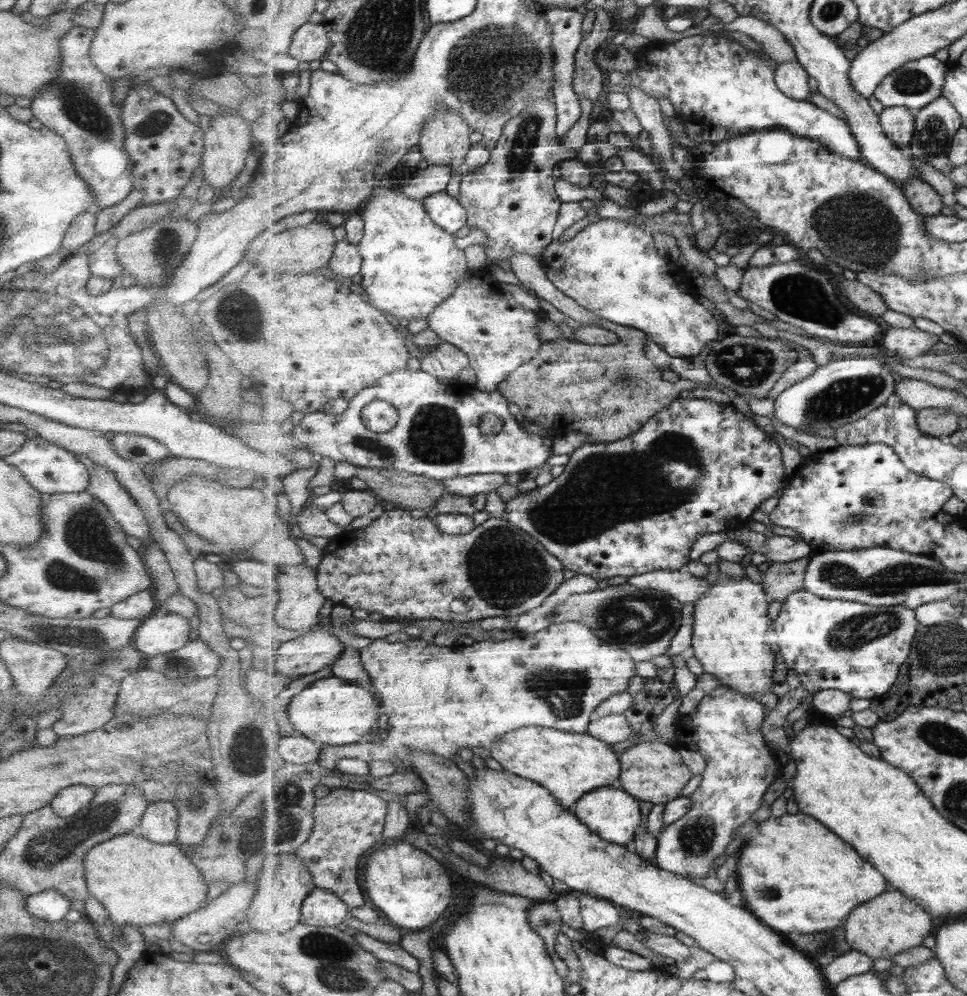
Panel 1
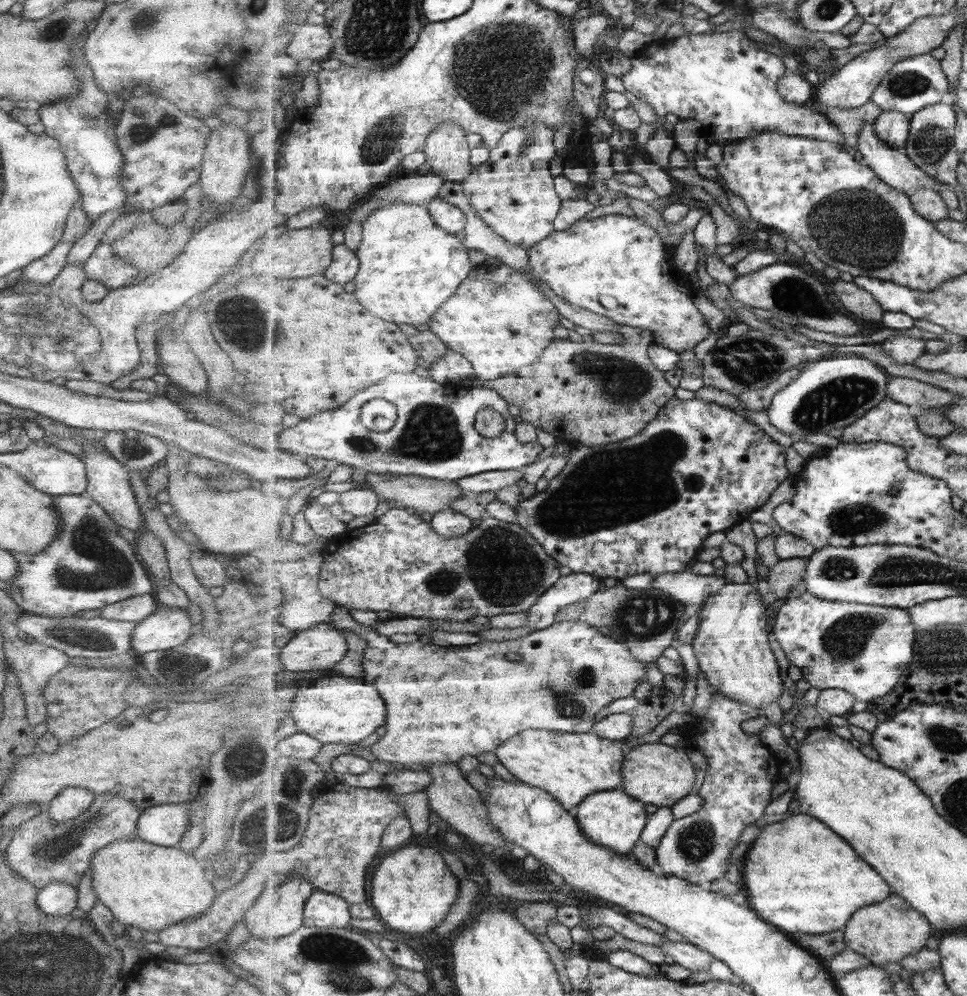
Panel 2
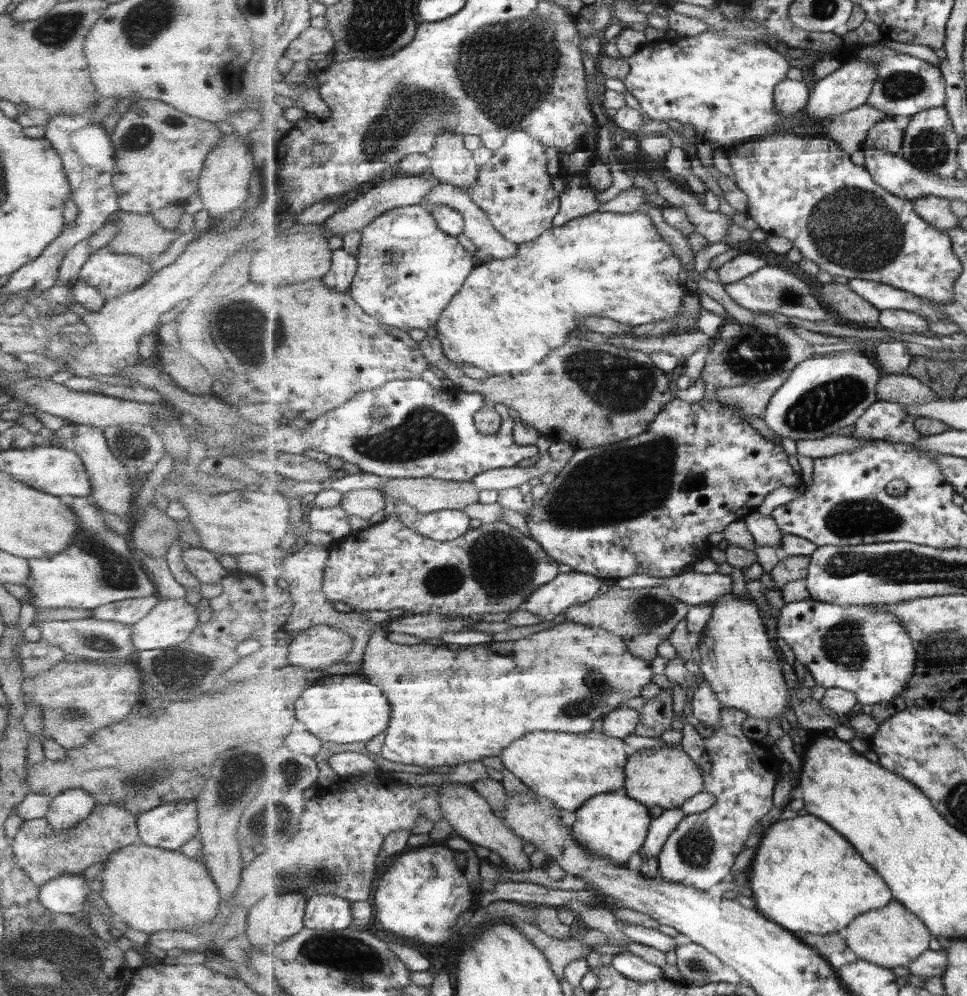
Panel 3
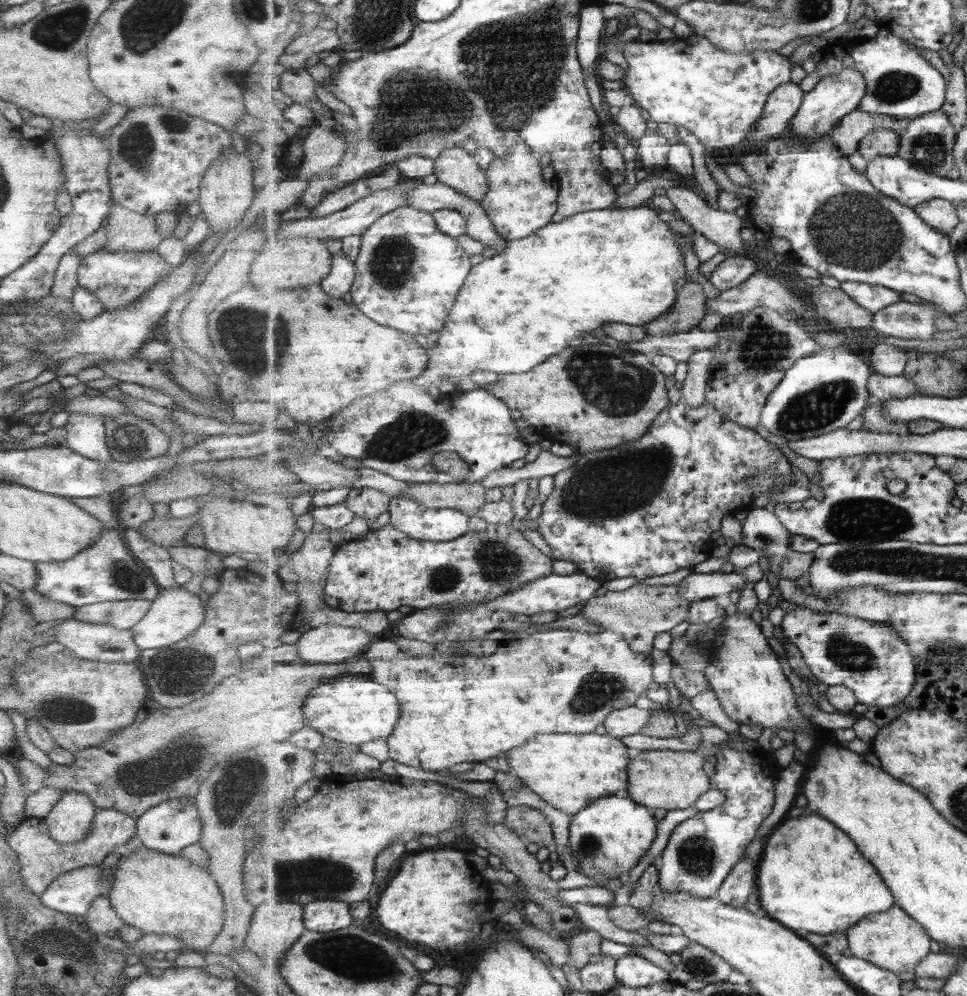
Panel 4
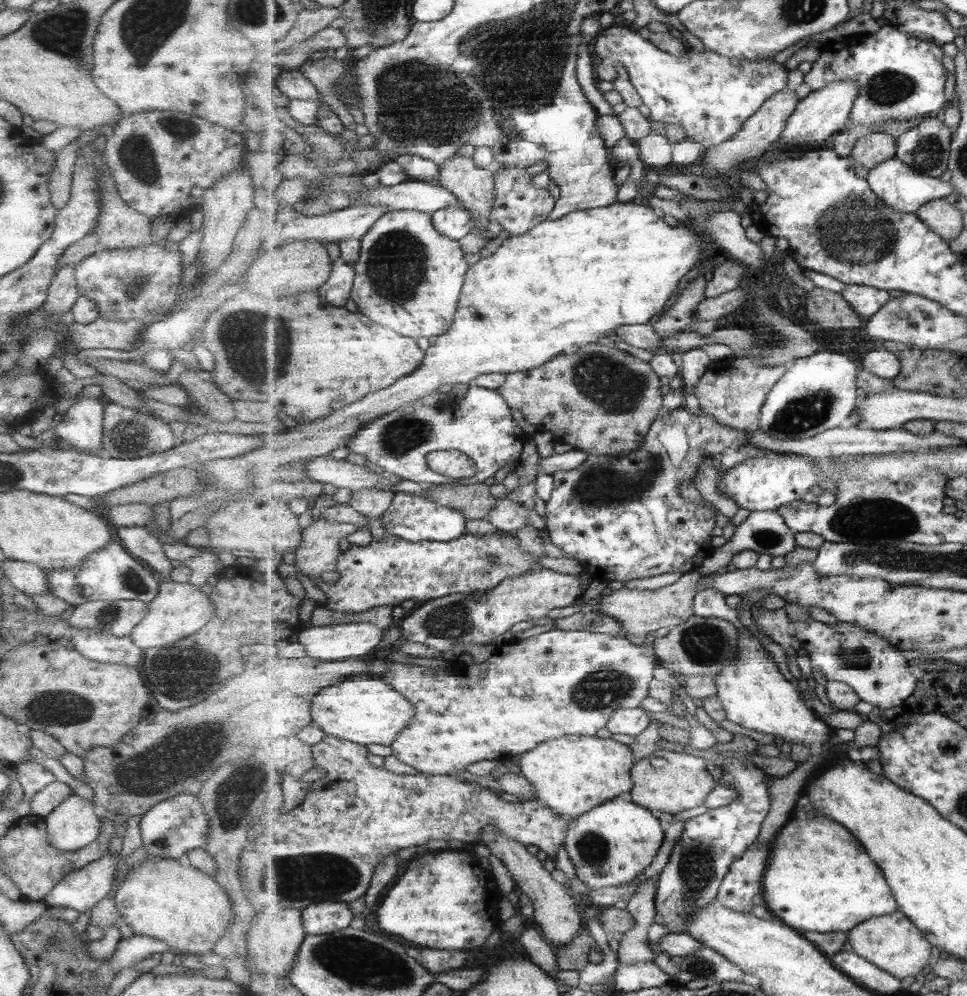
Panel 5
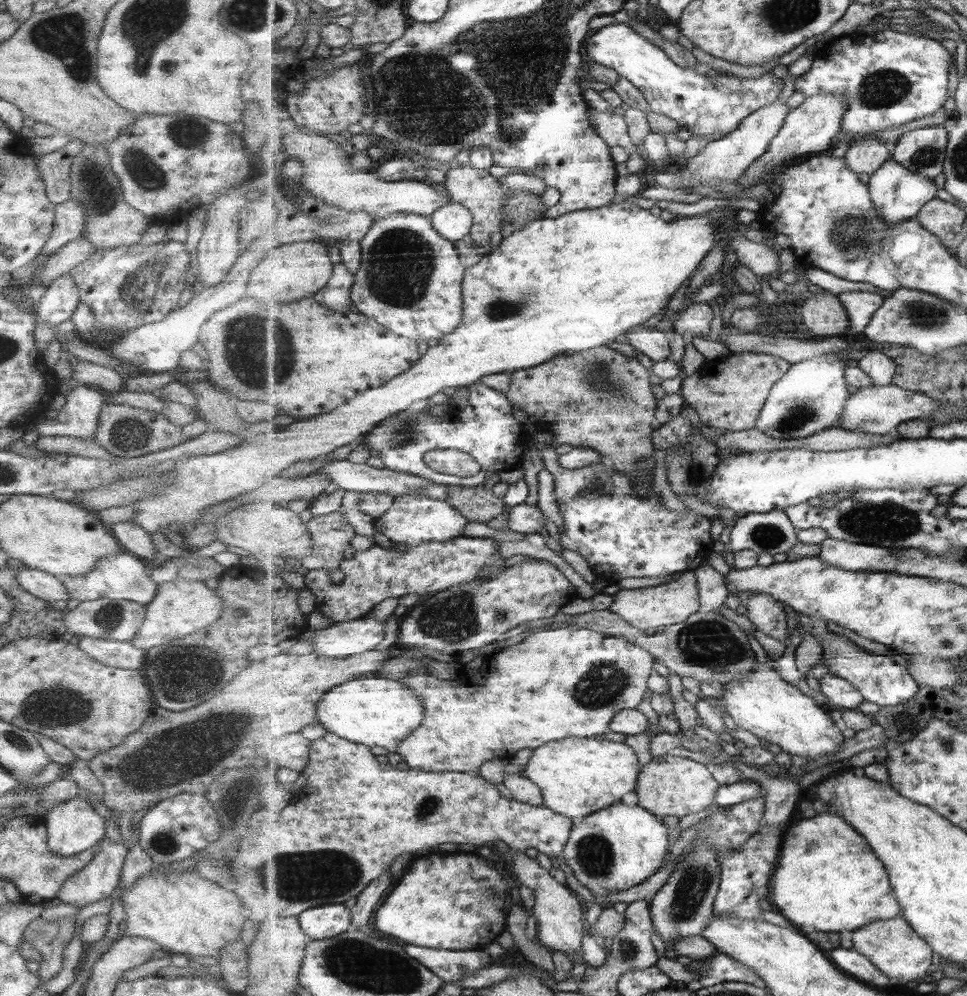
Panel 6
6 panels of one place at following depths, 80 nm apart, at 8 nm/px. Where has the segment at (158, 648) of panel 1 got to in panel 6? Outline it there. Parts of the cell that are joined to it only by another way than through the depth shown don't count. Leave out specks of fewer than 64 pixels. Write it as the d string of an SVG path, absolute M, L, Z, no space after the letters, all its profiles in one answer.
M176 577L170 582L157 585L153 600L144 606L144 617L130 643L139 650L159 646L191 634L215 622L223 608L222 600L209 590L202 581L181 580Z

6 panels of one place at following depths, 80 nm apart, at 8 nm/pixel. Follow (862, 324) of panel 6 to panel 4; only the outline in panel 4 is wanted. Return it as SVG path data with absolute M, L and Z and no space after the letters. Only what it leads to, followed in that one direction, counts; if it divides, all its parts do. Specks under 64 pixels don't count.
M849 281L842 282L840 288L849 297L853 298L853 301L859 304L859 307L865 308L873 315L883 311L883 308L893 306L897 302L903 302L900 293L884 286L873 286L863 282Z

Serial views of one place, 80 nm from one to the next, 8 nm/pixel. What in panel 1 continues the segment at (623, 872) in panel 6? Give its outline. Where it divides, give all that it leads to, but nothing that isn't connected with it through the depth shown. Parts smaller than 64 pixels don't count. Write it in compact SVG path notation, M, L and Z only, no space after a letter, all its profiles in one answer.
M612 787L597 789L582 796L582 800L575 805L573 812L583 824L586 824L603 840L623 847L631 845L643 823L643 812L641 812L641 802L638 798L622 789Z

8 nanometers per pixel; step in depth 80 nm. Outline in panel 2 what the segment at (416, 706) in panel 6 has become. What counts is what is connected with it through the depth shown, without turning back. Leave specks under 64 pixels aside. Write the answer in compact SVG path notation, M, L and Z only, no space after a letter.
M333 674L330 677L301 683L292 704L291 725L300 732L318 738L324 744L359 744L385 726L388 717L386 700L379 689L357 677Z

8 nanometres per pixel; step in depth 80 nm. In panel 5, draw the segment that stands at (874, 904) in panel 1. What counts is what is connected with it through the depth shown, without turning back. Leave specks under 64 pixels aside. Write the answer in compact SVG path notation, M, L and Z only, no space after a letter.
M901 910L888 916L873 917L863 924L859 924L859 928L851 930L849 936L851 938L848 942L853 946L853 951L859 952L859 956L870 960L875 966L892 974L895 978L901 979L907 978L907 976L917 978L932 959L933 945L931 941L923 936L918 925Z

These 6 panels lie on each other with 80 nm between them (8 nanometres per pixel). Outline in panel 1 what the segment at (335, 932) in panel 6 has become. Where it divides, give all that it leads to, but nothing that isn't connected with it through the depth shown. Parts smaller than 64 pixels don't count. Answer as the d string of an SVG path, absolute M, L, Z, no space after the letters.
M317 886L303 903L302 923L311 926L344 927L350 910L342 897Z

